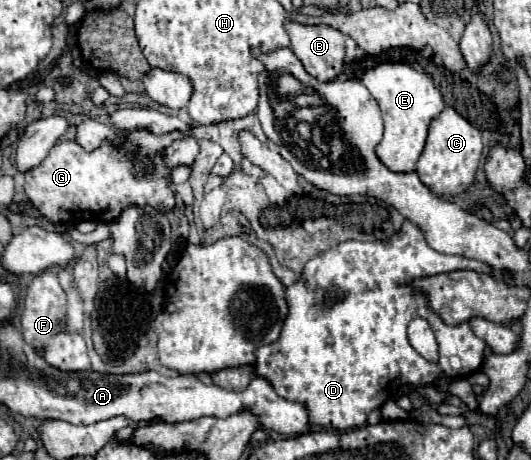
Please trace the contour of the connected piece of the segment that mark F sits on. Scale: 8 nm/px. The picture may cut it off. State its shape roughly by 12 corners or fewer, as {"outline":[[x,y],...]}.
{"outline":[[55,272],[33,278],[23,338],[49,366],[89,368],[83,334],[67,334],[67,298]]}

